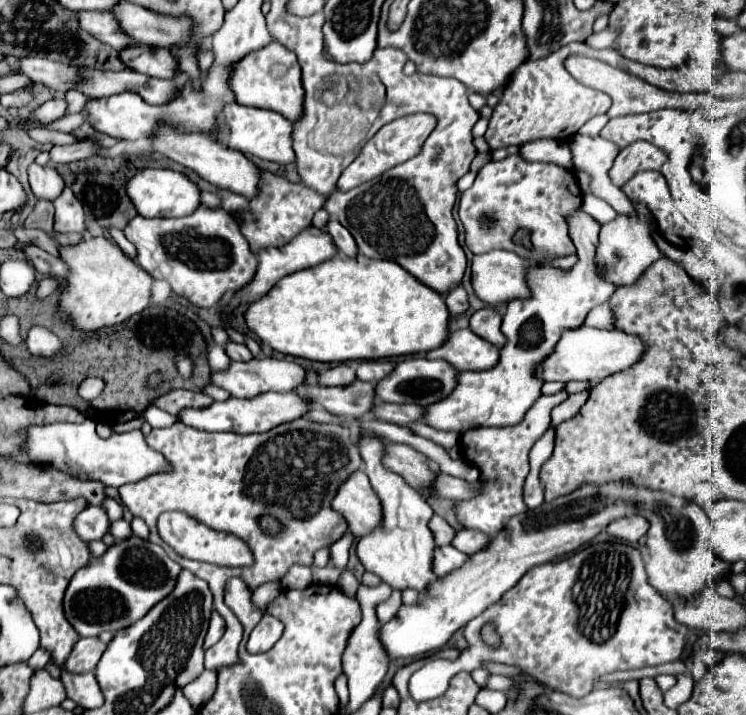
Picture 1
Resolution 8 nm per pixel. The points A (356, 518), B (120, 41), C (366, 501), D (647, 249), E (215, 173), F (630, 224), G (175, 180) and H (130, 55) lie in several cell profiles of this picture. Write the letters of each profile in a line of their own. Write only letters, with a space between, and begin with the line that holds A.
A C
B
D F
E
G
H

